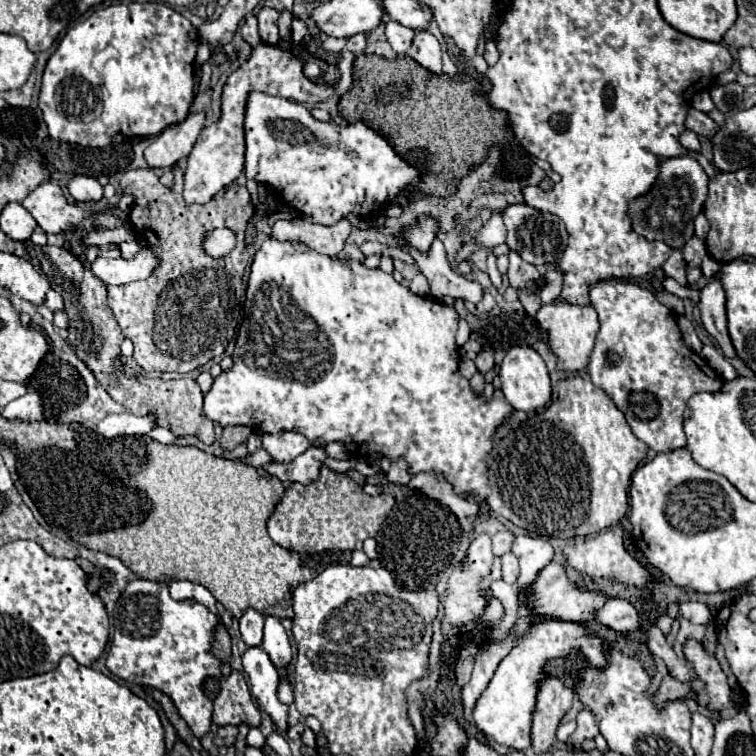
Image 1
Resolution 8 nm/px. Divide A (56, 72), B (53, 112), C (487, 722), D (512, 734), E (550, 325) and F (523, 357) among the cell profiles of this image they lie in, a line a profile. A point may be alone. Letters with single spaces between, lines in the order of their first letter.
A B
C D
E
F

